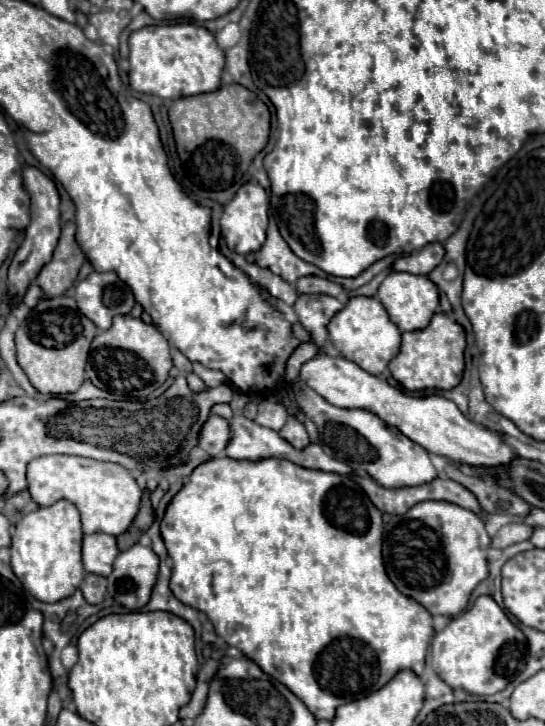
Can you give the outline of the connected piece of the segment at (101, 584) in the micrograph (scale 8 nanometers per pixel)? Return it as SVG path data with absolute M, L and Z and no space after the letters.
M86 574L84 582L80 584L80 590L90 604L100 604L106 596L106 578L98 574Z

